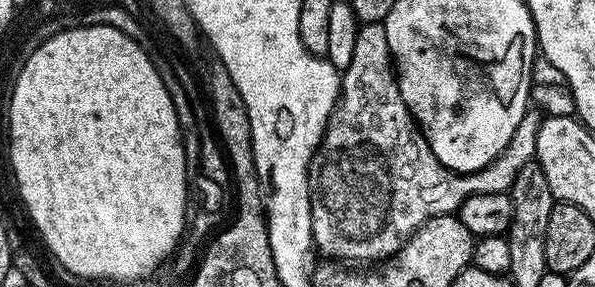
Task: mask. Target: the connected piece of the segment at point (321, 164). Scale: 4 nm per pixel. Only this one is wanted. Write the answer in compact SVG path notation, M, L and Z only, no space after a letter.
M382 22L362 24L353 46L353 60L341 75L339 100L335 102L335 109L323 133L323 141L315 149L307 172L314 248L320 249L327 256L324 258L334 259L339 263L379 263L393 257L429 219L454 214L471 196L508 192L518 171L535 158L537 132L540 131L542 118L542 112L529 109L518 123L513 139L506 145L505 151L499 153L497 159L481 171L454 173L452 169L446 169L437 155L433 155L423 132L405 107L405 99L401 99Z

